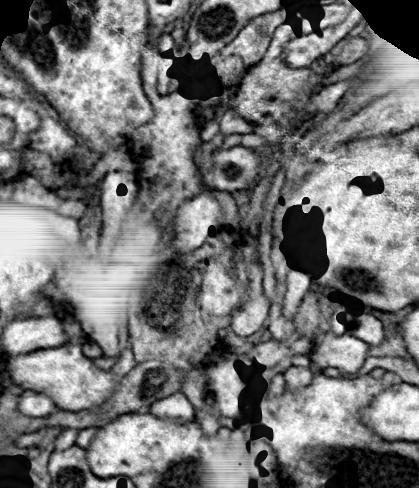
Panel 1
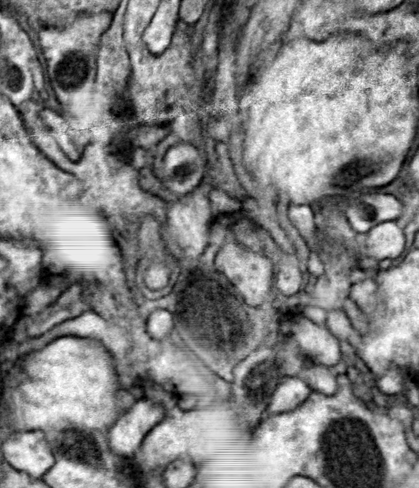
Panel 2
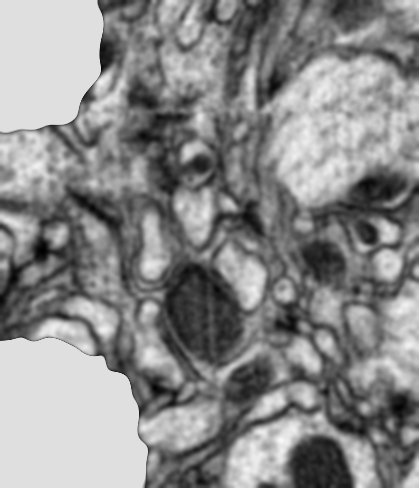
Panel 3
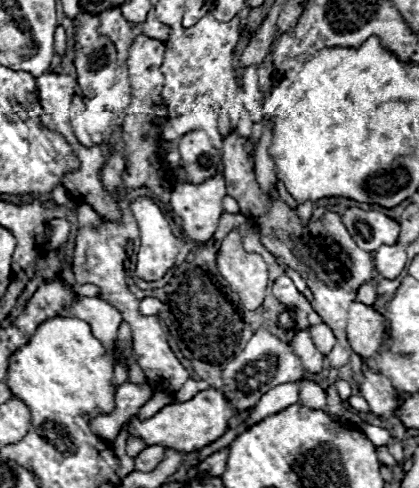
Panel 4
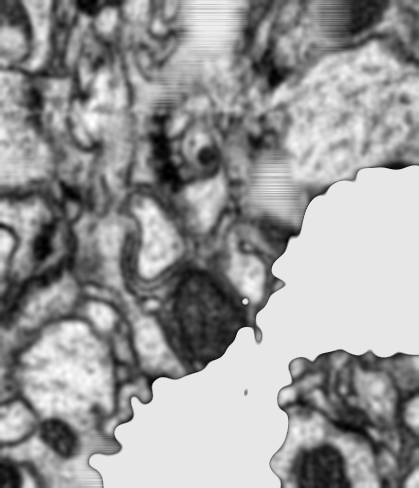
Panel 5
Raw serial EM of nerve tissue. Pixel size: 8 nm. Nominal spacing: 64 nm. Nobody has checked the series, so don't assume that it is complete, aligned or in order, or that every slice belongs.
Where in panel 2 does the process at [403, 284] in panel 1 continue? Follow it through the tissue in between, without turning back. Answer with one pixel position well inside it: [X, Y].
[327, 118]

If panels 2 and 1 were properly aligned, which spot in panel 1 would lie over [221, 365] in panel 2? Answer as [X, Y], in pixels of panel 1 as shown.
[141, 344]

